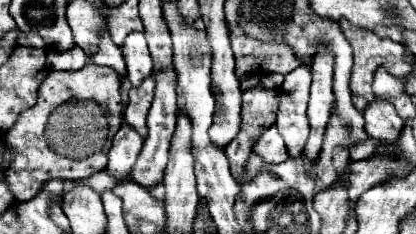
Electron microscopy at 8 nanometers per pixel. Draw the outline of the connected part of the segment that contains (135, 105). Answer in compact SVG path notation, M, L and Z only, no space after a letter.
M146 78L138 88L130 88L130 102L126 106L124 122L128 126L134 126L138 134L146 138L146 114L154 100L154 80Z

